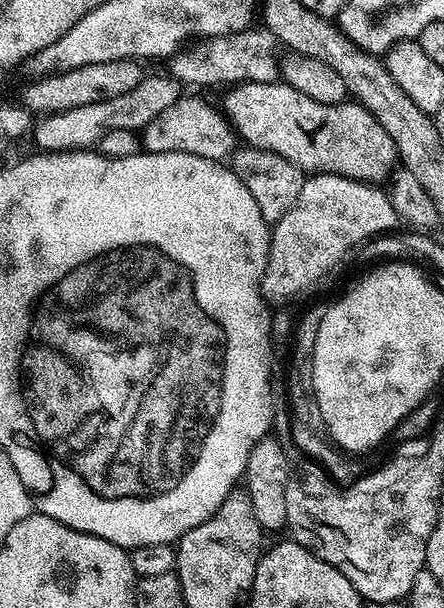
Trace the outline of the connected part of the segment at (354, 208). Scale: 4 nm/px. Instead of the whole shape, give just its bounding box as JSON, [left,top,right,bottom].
[261,174,395,301]

